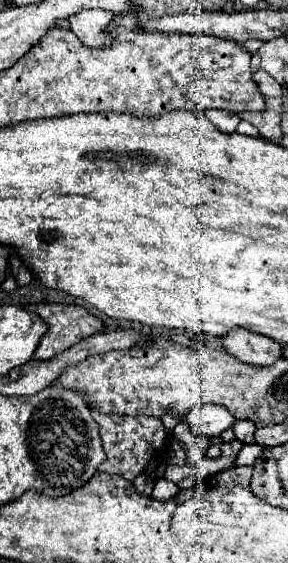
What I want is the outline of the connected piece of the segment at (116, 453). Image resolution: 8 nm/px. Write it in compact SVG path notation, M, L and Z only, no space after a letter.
M91 411L95 421L101 429L103 449L107 459L99 465L99 471L103 473L117 473L129 481L133 481L135 475L143 473L147 463L151 459L157 459L163 455L163 449L167 445L167 433L163 429L161 419L155 417L103 417L99 411Z

